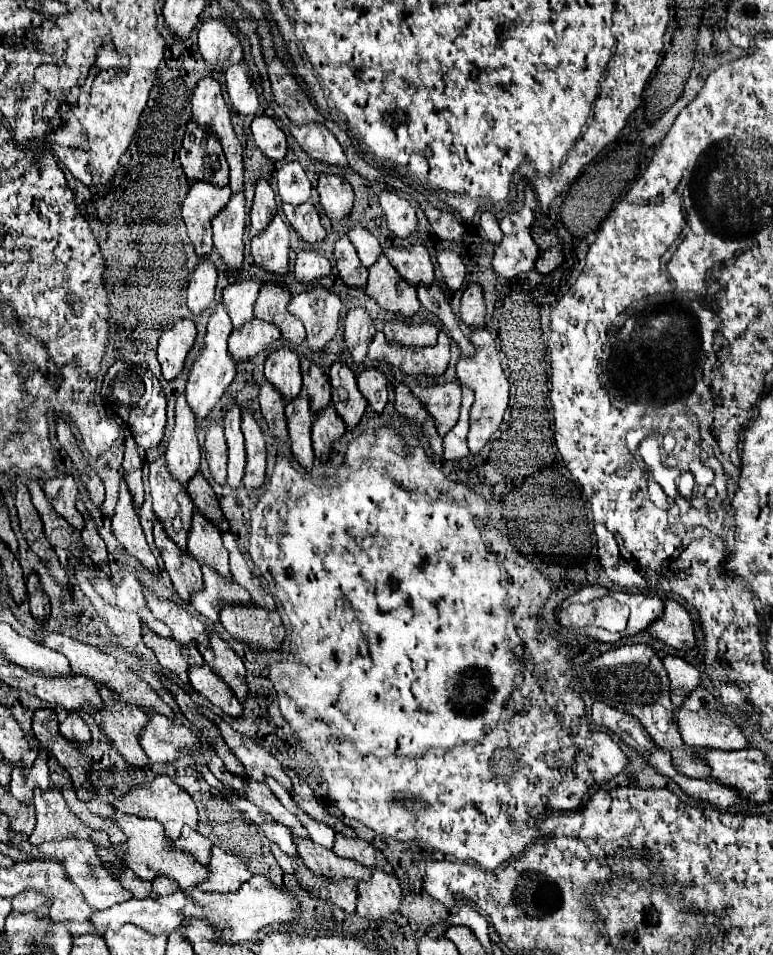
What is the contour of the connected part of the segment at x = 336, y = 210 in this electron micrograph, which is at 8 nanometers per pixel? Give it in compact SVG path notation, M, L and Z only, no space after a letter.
M321 175L317 191L319 203L331 221L341 221L351 213L353 189L341 175Z

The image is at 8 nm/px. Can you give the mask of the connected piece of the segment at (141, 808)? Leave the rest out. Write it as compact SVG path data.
M157 775L151 783L143 783L135 789L131 789L127 795L115 801L115 809L121 813L139 815L143 819L155 819L165 827L167 839L177 839L181 835L181 827L189 825L191 829L197 827L197 807L187 791L183 791L177 783L173 783L167 775Z

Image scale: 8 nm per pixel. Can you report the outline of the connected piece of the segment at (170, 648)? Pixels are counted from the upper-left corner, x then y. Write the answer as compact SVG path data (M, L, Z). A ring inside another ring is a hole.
M143 625L143 641L157 655L159 665L165 671L177 675L185 687L189 687L187 677L189 669L193 665L205 663L197 647L181 647L181 643L177 643L175 639L161 639L159 635L153 635L153 631L145 631L145 625Z

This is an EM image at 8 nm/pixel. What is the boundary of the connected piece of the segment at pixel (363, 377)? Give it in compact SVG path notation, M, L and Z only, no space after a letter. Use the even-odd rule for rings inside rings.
M365 369L357 377L357 387L361 395L367 399L369 407L375 413L381 413L387 405L387 379L379 369Z

